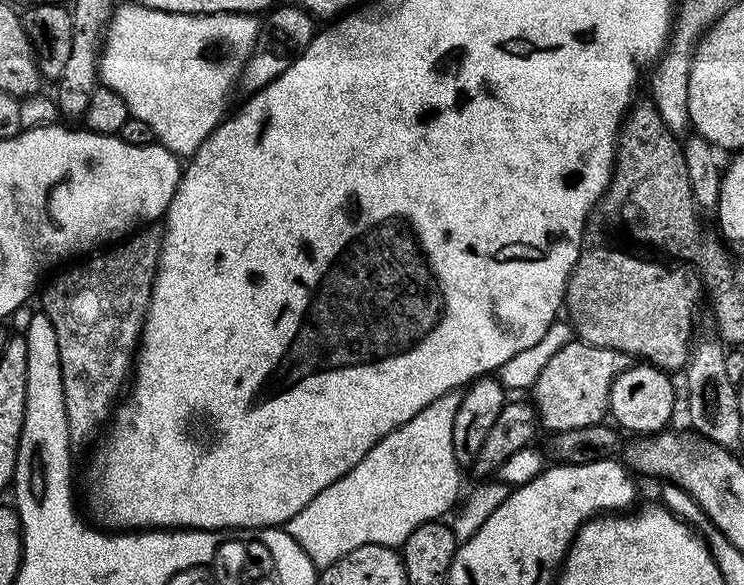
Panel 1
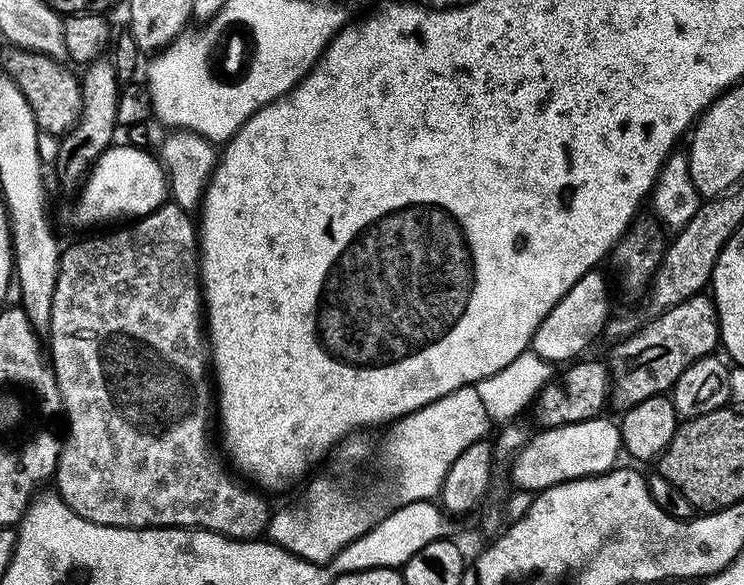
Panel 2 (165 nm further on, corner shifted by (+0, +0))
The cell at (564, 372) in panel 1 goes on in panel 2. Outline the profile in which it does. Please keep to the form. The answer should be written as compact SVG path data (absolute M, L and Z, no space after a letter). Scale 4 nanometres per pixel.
M711 295L691 296L686 302L667 308L664 312L653 315L651 319L649 324L641 323L636 331L631 336L627 336L625 340L611 345L610 400L613 405L616 403L620 410L630 409L651 396L671 393L679 376L696 360L713 355L717 351L715 348L718 348L720 344L720 323Z

